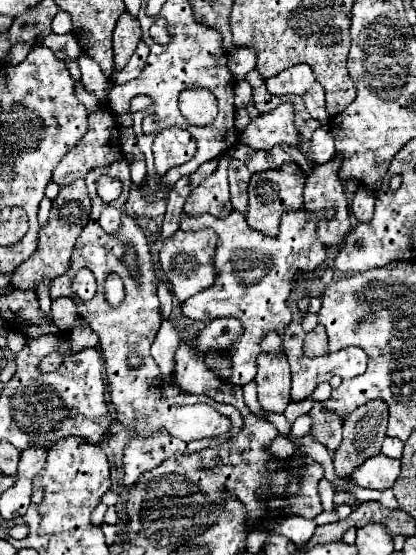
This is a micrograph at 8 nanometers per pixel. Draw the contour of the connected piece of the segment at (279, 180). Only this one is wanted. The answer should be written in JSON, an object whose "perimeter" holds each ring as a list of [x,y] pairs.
{"perimeter":[[[284,163],[280,169],[270,169],[264,173],[254,173],[250,179],[250,201],[248,201],[248,215],[246,221],[252,229],[258,229],[268,235],[278,235],[280,231],[280,217],[284,211],[300,211],[304,209],[302,191],[304,191],[306,177],[296,163]]]}

